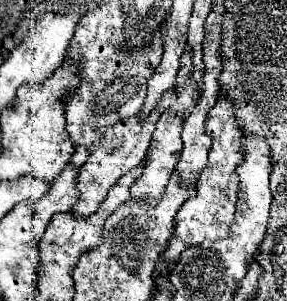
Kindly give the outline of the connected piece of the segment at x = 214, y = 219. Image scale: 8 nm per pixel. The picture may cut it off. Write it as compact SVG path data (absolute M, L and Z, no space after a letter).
M219 97L217 105L207 115L205 133L213 141L211 149L209 149L209 161L199 175L197 193L189 201L185 201L183 207L175 215L173 233L171 233L169 245L163 253L165 263L169 263L169 271L177 265L177 255L181 255L181 251L185 251L185 247L197 247L205 239L221 239L227 235L227 229L233 223L235 201L237 201L237 191L239 191L239 187L237 187L239 177L237 177L235 169L245 159L245 155L243 155L241 131L237 129L235 109L233 109L231 101L227 101L225 97Z

